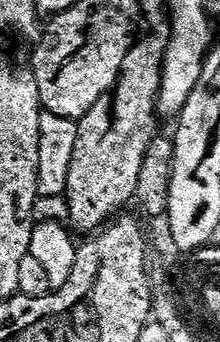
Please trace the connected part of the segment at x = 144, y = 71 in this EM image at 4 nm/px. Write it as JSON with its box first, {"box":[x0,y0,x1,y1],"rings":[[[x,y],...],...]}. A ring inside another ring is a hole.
{"box":[64,32,170,230],"rings":[[[165,32],[144,37],[128,51],[122,73],[118,76],[118,84],[114,86],[112,92],[105,93],[96,103],[96,107],[92,107],[92,111],[88,111],[86,116],[77,122],[76,151],[72,155],[64,194],[65,200],[70,200],[70,217],[74,220],[75,230],[101,230],[115,220],[125,210],[122,208],[133,199],[134,193],[139,192],[138,184],[142,178],[144,161],[159,136],[158,99],[162,91],[162,64],[166,62],[166,48],[170,46],[169,36]]]}

